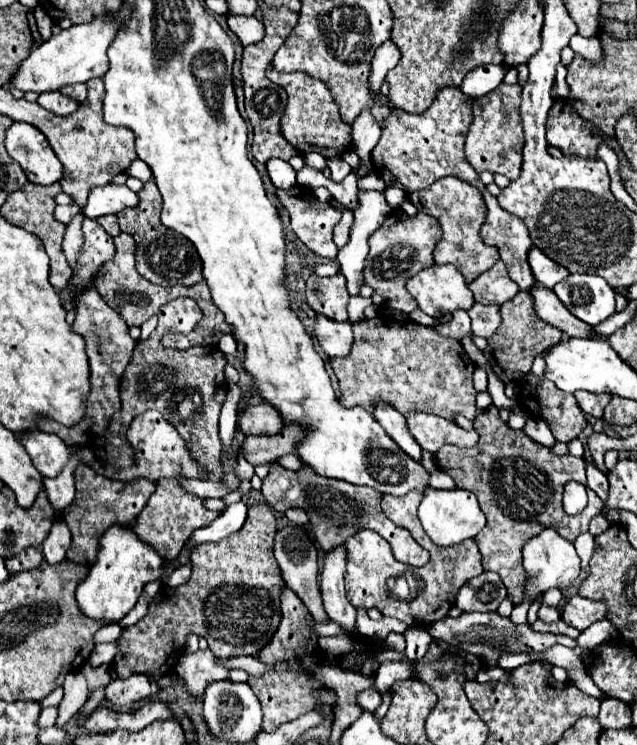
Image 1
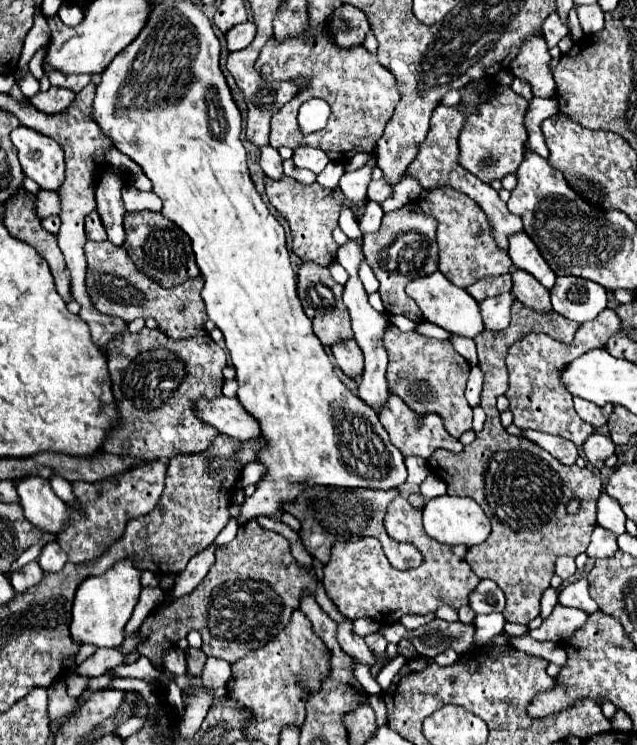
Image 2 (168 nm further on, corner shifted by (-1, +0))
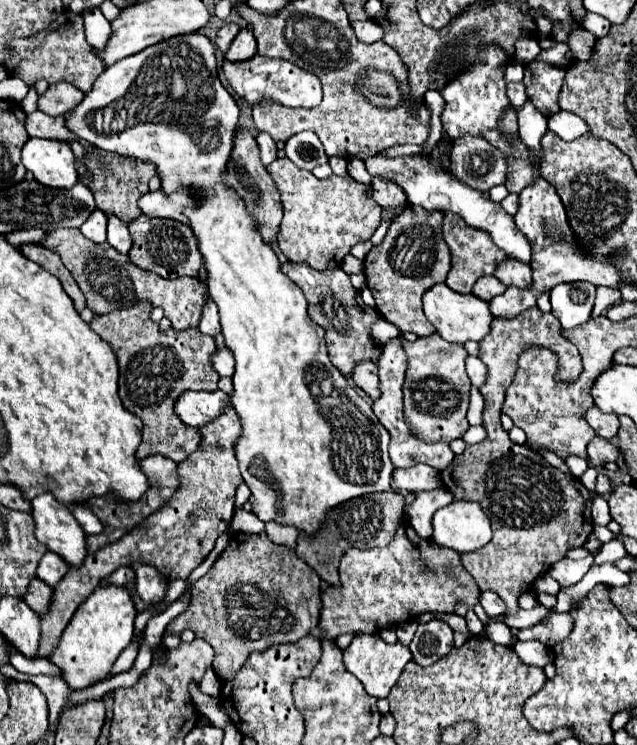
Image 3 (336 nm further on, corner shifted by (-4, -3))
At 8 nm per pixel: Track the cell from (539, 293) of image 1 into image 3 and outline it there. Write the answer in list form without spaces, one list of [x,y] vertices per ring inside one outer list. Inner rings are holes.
[[[507,257],[503,263],[499,263],[493,275],[507,287],[529,287],[531,283],[531,267],[515,257]]]

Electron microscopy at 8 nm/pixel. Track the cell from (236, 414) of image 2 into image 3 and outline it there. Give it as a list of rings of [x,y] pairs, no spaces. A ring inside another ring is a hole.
[[[221,389],[217,391],[183,391],[175,401],[175,415],[185,425],[199,427],[215,419],[221,409],[227,405],[229,395]]]

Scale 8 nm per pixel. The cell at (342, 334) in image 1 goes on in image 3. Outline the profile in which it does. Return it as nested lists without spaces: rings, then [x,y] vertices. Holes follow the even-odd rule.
[[[363,361],[359,367],[353,371],[353,381],[357,387],[361,387],[373,401],[381,397],[379,389],[379,375],[377,375],[377,365],[373,361]]]

